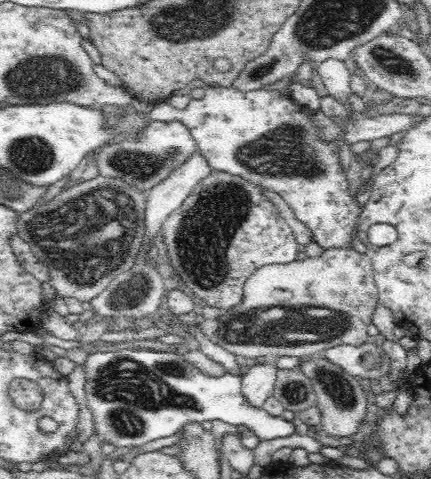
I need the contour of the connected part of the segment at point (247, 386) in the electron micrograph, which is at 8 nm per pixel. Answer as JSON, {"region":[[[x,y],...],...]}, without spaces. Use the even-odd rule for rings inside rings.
{"region":[[[266,360],[241,371],[241,393],[243,399],[253,406],[262,406],[273,395],[277,365]]]}

